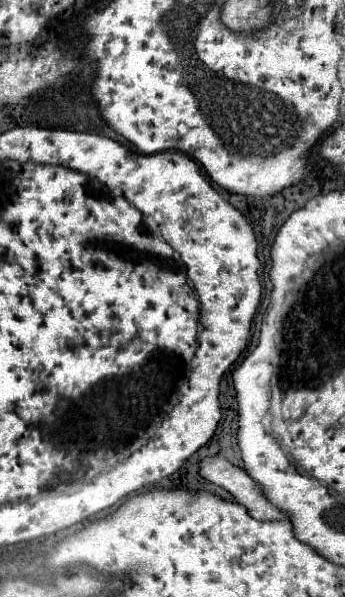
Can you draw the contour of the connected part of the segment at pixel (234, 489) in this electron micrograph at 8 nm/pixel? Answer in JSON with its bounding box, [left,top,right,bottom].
[200,457,290,521]

